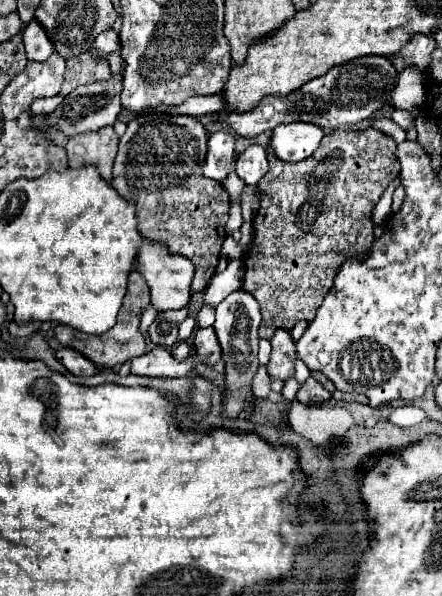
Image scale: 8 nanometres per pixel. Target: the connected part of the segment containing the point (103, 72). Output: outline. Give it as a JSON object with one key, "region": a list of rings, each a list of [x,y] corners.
{"region":[[[93,51],[81,53],[77,57],[67,59],[67,71],[65,71],[61,95],[65,97],[79,85],[87,85],[93,81],[109,79],[109,77],[111,77],[111,69],[109,69],[107,59],[97,59]]]}

